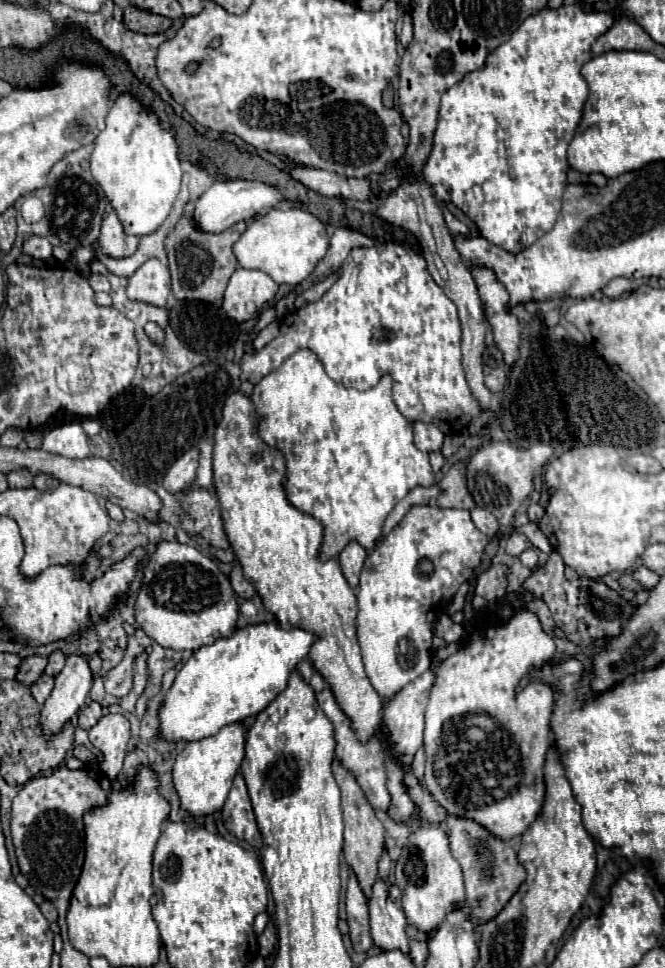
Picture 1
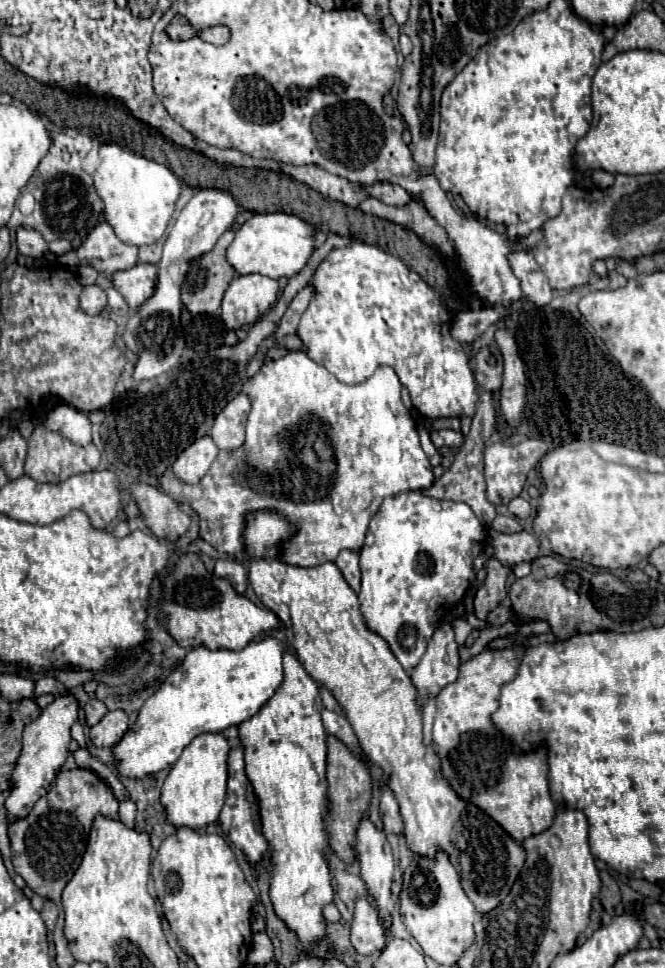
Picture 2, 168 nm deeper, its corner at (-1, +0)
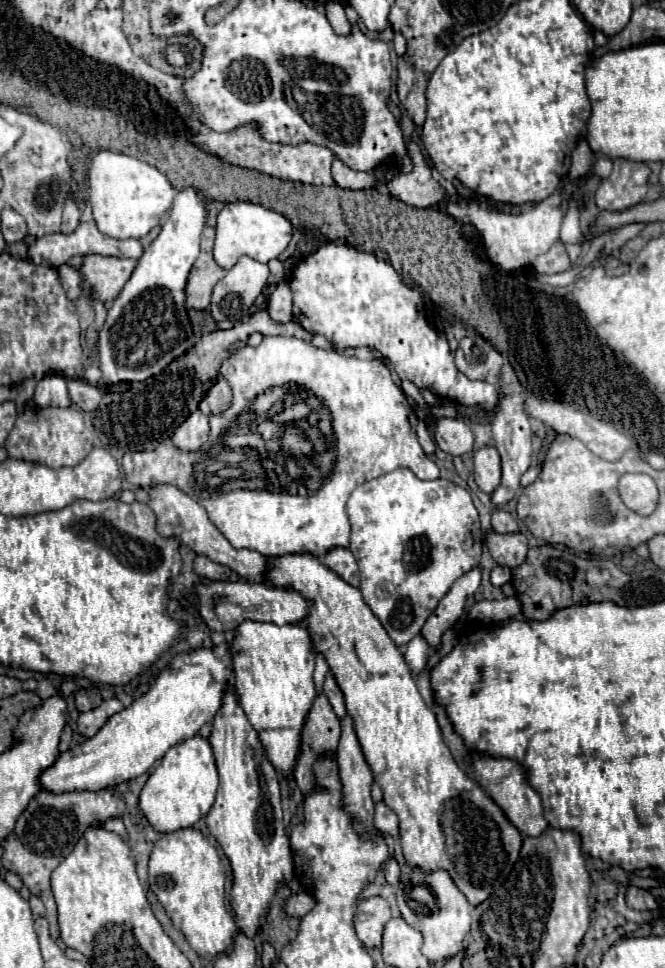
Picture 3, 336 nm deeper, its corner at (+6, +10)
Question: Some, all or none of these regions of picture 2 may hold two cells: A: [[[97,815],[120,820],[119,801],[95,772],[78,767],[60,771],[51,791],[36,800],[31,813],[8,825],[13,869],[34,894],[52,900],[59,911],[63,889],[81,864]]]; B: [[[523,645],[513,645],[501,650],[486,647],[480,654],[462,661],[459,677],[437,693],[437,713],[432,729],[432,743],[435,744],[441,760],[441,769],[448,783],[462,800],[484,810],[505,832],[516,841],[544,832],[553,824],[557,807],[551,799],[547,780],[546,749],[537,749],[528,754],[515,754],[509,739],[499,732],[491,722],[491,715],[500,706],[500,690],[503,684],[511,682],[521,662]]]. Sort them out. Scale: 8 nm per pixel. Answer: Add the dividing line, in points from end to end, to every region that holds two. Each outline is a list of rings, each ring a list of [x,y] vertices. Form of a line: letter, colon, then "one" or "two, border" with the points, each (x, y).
A: one
B: one

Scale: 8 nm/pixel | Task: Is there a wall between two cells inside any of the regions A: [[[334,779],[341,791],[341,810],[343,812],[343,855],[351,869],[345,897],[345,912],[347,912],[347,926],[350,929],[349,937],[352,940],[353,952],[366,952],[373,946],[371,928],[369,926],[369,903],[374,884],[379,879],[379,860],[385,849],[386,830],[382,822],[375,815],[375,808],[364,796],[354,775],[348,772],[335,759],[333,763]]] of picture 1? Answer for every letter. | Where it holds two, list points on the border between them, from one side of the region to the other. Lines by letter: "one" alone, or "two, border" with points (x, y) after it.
A: two, border (351, 872), (354, 874), (361, 892), (368, 899)

